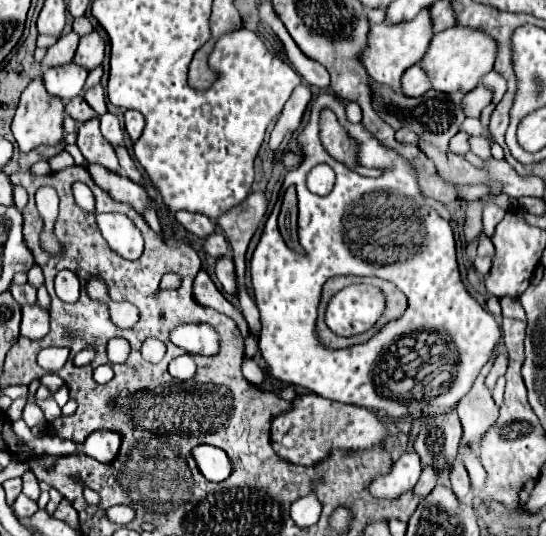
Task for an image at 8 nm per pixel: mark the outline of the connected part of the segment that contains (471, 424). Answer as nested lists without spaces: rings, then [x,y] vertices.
[[[492,353],[490,361],[482,367],[474,387],[470,389],[468,395],[464,395],[458,401],[458,409],[456,409],[464,427],[464,441],[470,443],[474,449],[478,449],[478,439],[484,435],[484,431],[490,429],[490,425],[498,417],[498,405],[494,403],[488,387],[484,385],[484,379],[492,369],[494,359],[496,353]]]

